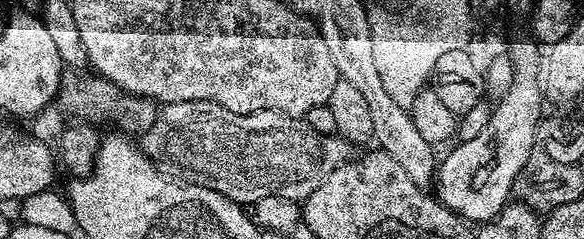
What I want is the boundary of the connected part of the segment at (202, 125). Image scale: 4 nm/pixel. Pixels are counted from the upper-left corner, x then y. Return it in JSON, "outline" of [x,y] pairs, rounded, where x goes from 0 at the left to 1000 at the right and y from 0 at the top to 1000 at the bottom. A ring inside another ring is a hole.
{"outline":[[[286,427],[274,448],[271,498],[240,582],[238,607],[262,690],[305,762],[361,787],[408,854],[432,854],[450,820],[491,820],[515,845],[587,686],[603,678],[608,615],[575,561],[539,552],[521,490],[500,494],[476,460],[445,460],[428,477],[396,469],[366,427]]]}

